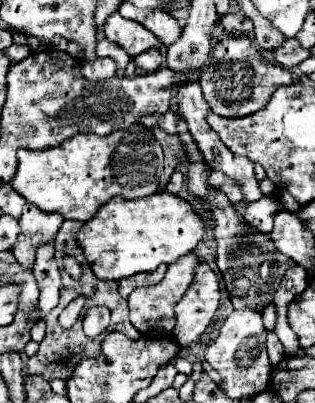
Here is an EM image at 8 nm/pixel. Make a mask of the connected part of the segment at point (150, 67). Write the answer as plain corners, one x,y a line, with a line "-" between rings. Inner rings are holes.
148,49
148,51
144,51
144,53
140,53
140,55
134,57
136,67
142,69
144,73
158,71
162,67
162,61
164,61
164,57
162,57
160,49

